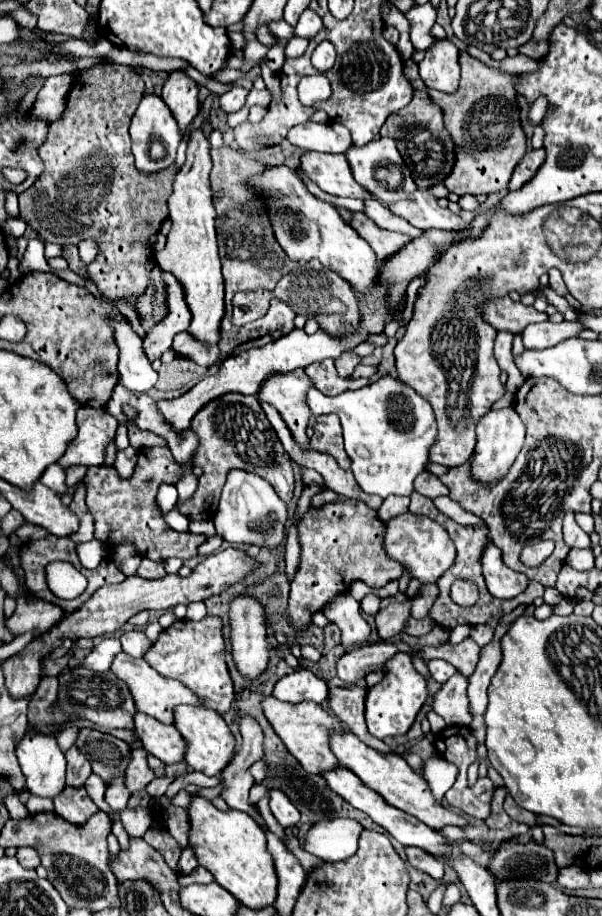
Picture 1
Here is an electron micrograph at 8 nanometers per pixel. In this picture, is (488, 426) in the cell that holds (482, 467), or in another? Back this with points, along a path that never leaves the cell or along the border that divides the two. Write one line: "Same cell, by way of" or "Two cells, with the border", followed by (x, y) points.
Same cell, by way of (487, 447)

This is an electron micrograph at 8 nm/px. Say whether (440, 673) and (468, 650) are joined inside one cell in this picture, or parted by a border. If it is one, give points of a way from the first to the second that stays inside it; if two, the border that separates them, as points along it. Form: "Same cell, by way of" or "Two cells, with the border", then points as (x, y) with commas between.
Two cells, with the border (427, 662), (429, 662), (431, 659), (445, 660), (449, 663), (452, 663), (453, 667), (455, 667), (455, 669), (458, 672)

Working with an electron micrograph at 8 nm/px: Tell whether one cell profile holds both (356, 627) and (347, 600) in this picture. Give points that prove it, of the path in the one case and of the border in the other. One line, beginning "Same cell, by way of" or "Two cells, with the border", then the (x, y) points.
Same cell, by way of (348, 614)

